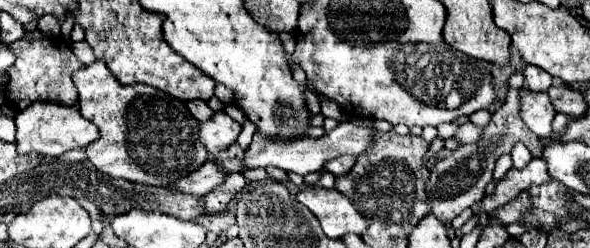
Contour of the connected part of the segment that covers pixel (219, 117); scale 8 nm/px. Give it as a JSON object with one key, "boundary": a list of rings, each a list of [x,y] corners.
{"boundary":[[[216,111],[208,121],[200,123],[200,141],[210,153],[220,153],[236,141],[240,129],[240,123],[236,123],[224,111]]]}

